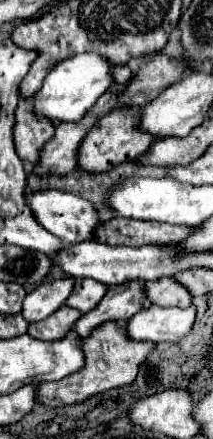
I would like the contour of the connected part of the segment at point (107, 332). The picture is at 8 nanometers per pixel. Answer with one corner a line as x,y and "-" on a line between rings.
116,321
102,323
82,343
84,355
86,355
86,365
78,373
62,379
62,381
42,383
38,389
38,401
44,405
50,405
50,407
64,407
64,405
72,405
72,403
82,403
96,393
104,393
114,387
130,385
136,379
140,365
154,351
156,343
146,343
146,341
136,341
136,339
130,341
128,337
130,335
126,335
124,325
118,325

